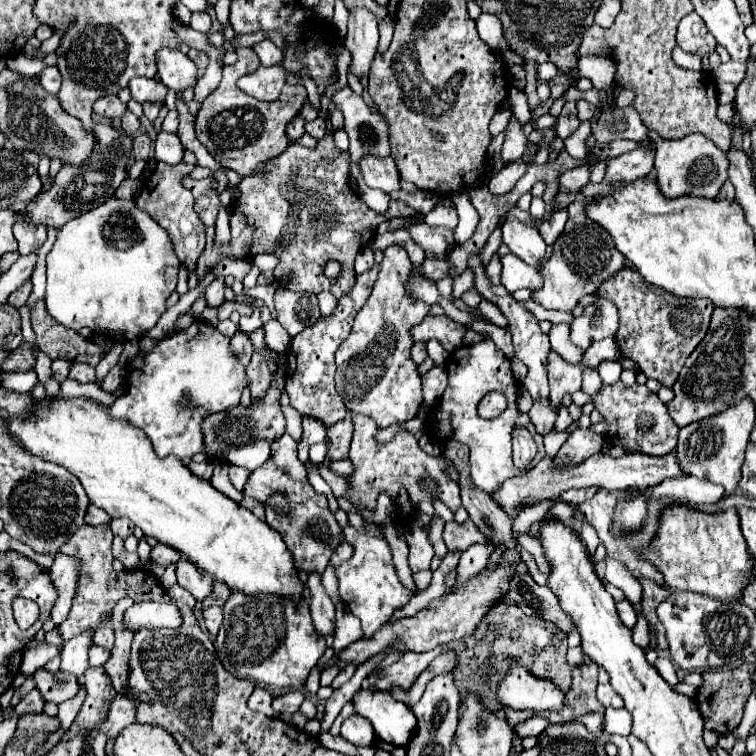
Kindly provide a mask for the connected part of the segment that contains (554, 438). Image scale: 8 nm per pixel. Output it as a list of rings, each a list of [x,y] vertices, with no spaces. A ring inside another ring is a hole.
[[[574,421],[573,424],[563,432],[558,432],[554,429],[546,434],[546,436],[543,437],[545,454],[550,458],[554,458],[569,435],[576,429],[578,429],[578,421]]]

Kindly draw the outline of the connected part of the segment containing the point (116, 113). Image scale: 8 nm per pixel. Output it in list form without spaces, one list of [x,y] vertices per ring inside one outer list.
[[[109,94],[109,96],[103,96],[101,100],[97,100],[93,104],[93,112],[103,116],[103,118],[121,118],[123,112],[127,110],[127,106],[115,96],[115,94]]]

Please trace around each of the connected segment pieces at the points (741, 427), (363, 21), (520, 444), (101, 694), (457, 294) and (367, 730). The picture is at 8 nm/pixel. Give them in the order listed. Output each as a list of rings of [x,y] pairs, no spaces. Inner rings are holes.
[[[749,398],[741,400],[733,408],[727,408],[717,416],[709,416],[701,422],[687,424],[685,428],[681,428],[679,442],[675,448],[675,456],[679,458],[681,470],[685,474],[697,476],[699,480],[721,484],[727,494],[733,494],[741,478],[741,464],[753,424],[755,424],[755,404]]]
[[[351,8],[349,10],[349,32],[345,38],[345,48],[351,52],[351,72],[355,76],[367,74],[377,52],[379,32],[377,32],[377,18],[373,12],[365,8]]]
[[[517,428],[512,437],[513,463],[517,468],[523,469],[535,458],[537,446],[525,428]]]
[[[89,666],[85,676],[83,676],[83,684],[85,684],[85,690],[87,690],[85,704],[81,706],[77,720],[73,722],[73,726],[65,734],[65,740],[73,738],[79,730],[93,732],[99,726],[99,722],[105,720],[105,712],[109,710],[109,702],[117,694],[115,688],[111,686],[111,680],[105,674],[103,666],[97,666],[97,668]]]
[[[465,270],[463,274],[459,274],[457,278],[453,278],[453,298],[461,298],[463,292],[471,290],[473,288],[473,272]]]
[[[349,716],[341,726],[341,736],[355,746],[371,746],[375,732],[369,720],[361,716]]]

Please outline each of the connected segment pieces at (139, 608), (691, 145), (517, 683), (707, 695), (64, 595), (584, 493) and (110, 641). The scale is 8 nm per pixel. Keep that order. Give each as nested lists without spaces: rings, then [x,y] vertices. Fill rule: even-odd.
[[[173,602],[161,604],[133,604],[123,614],[125,628],[139,632],[141,628],[179,628],[181,612]]]
[[[649,129],[649,140],[655,144],[655,170],[657,170],[657,184],[665,198],[677,196],[703,196],[703,198],[717,198],[721,184],[727,180],[729,160],[721,148],[717,148],[709,138],[701,134],[689,134],[681,140],[665,140],[657,136],[655,130]]]
[[[515,664],[501,680],[497,696],[505,706],[515,710],[559,710],[565,698],[565,694],[549,680],[535,678],[519,664]]]
[[[747,662],[733,670],[715,670],[715,672],[703,674],[705,684],[699,688],[697,706],[705,720],[706,729],[715,730],[719,734],[729,734],[739,726],[743,718],[745,702],[751,694],[751,674],[753,674],[753,664],[747,664]]]
[[[61,552],[53,558],[53,566],[49,568],[53,586],[57,588],[57,600],[51,612],[51,620],[55,624],[61,624],[69,614],[69,608],[75,596],[75,588],[77,588],[77,568],[79,568],[77,560]]]
[[[581,488],[581,490],[565,490],[561,492],[561,500],[569,500],[573,504],[581,504],[585,502],[589,496],[593,496],[597,492],[597,488]]]
[[[103,620],[103,622],[97,626],[97,630],[95,630],[93,642],[95,642],[97,646],[103,646],[105,650],[111,652],[115,641],[114,632],[113,622],[111,622],[111,620]]]

